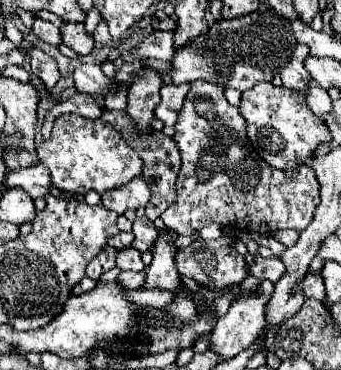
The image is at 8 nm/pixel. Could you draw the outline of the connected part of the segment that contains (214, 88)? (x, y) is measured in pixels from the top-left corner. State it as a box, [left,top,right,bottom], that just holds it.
[160,80,320,236]

